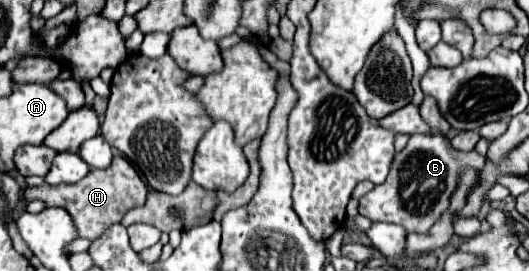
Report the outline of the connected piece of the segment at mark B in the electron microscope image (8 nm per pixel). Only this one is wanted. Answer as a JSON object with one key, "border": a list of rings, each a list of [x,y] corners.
{"border":[[[414,134],[410,136],[406,148],[394,156],[386,182],[374,186],[374,190],[358,200],[358,212],[374,222],[400,224],[406,228],[406,232],[428,232],[440,214],[448,208],[450,194],[458,184],[460,172],[466,166],[482,168],[484,164],[486,158],[476,150],[464,154],[452,150],[442,134]]]}

